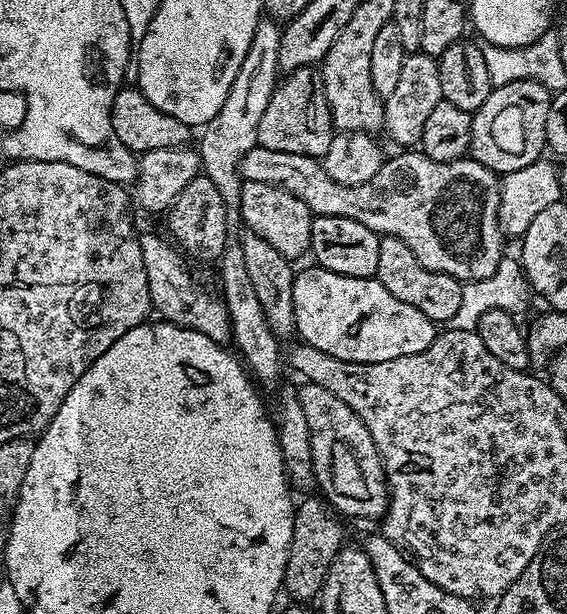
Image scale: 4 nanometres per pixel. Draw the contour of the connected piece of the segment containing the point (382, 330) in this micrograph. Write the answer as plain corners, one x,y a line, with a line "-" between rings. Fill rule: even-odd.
311,265
305,271
296,271
294,281
294,321
296,335
314,349
322,349
322,353
330,353
330,357
338,357
342,361
355,363
377,363
378,361
394,361
394,357
406,357
414,353
422,353
436,340
437,324
430,322
426,313
418,313
414,305
406,305
406,301
398,301
390,289
386,289
374,277
359,279
346,277
342,273
334,273
319,265

